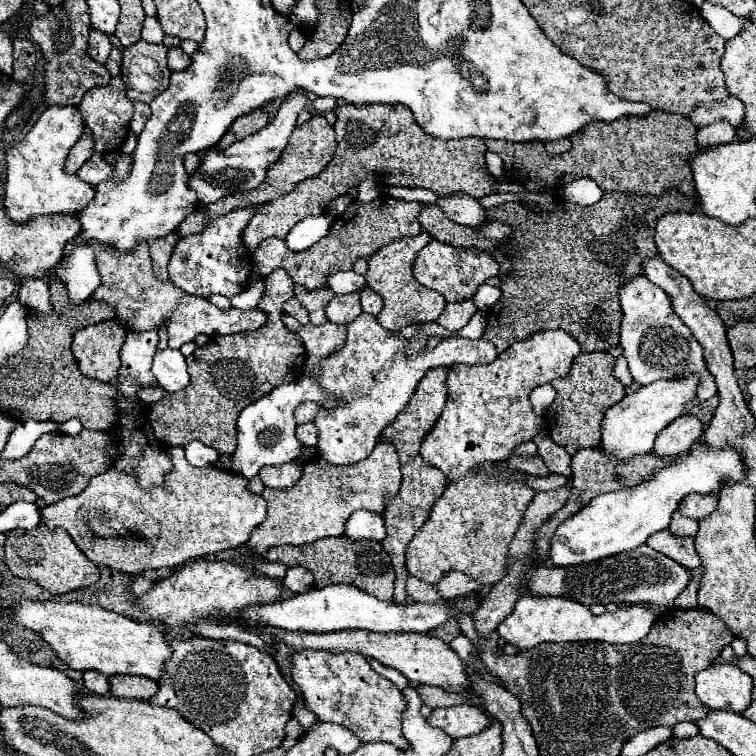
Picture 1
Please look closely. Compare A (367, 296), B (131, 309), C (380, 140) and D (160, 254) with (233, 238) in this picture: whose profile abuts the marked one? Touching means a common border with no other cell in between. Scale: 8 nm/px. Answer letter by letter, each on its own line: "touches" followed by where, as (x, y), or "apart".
A: apart
B: touches (185, 291)
C: touches (243, 229)
D: touches (169, 259)

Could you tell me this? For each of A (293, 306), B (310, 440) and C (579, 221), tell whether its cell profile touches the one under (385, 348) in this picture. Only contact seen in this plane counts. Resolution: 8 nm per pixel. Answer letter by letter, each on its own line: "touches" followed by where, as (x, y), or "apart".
A: apart
B: touches (317, 433)
C: touches (492, 343)

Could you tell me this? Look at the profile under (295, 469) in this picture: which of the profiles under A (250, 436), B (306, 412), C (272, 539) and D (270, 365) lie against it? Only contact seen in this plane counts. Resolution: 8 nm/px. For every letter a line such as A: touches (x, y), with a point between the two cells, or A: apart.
A: touches (278, 465)
B: apart
C: touches (290, 486)
D: apart

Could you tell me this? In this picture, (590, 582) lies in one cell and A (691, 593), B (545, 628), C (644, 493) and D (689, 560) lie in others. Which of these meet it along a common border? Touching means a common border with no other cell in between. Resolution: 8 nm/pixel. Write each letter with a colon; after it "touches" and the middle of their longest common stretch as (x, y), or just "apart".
A: touches (684, 588)
B: touches (559, 596)
C: touches (599, 559)
D: touches (667, 556)

